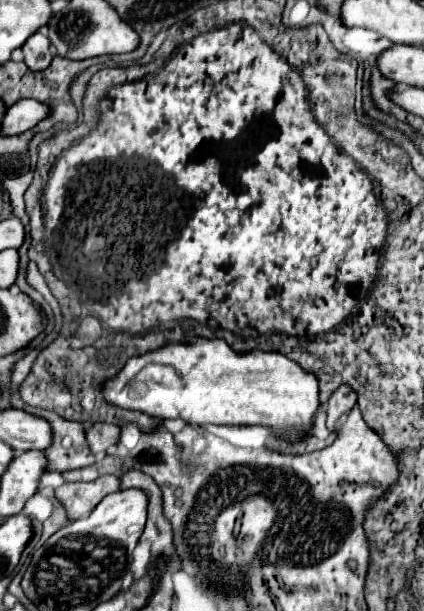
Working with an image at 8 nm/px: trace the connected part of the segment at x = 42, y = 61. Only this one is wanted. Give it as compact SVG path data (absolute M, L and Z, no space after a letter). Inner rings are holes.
M40 32L32 34L26 40L26 44L22 46L22 52L24 52L24 64L30 70L44 70L44 68L48 68L48 64L52 60L50 40Z

